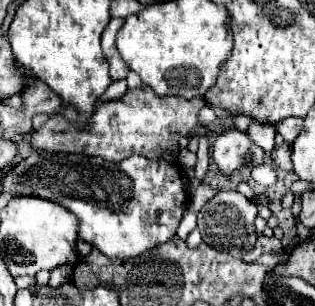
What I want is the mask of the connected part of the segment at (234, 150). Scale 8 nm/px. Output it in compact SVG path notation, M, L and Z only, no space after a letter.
M228 129L222 131L214 145L212 145L212 159L220 171L226 175L242 169L242 167L256 167L262 165L266 151L258 147L246 131Z

